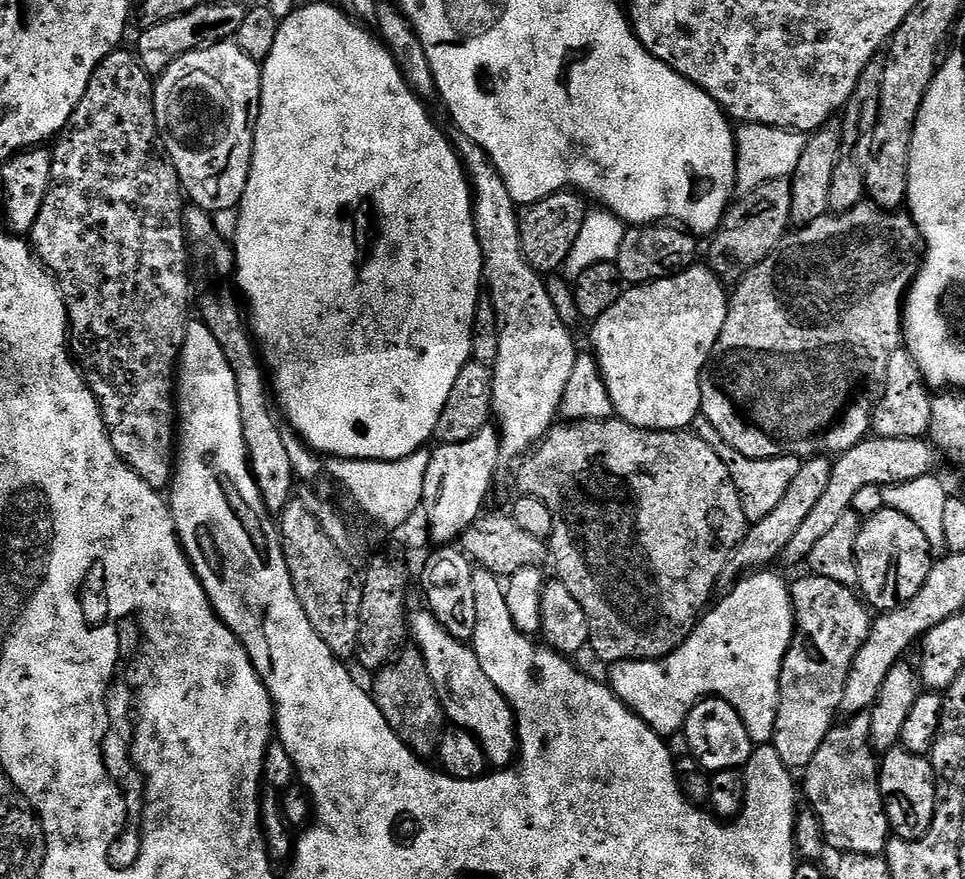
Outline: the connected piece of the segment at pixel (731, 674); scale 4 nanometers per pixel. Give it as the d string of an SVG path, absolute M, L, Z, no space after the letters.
M776 570L753 572L737 580L731 590L725 591L723 595L721 595L724 597L722 597L717 604L715 601L715 603L701 615L696 627L693 628L691 634L686 638L686 642L682 642L682 646L678 650L674 650L668 656L663 656L661 660L627 660L626 662L618 662L617 664L611 665L611 667L607 669L608 677L606 677L606 680L614 695L617 696L635 716L642 718L642 722L646 722L646 726L650 726L658 735L665 738L671 738L675 732L677 735L677 733L683 729L690 710L694 710L694 706L698 701L707 700L709 698L725 700L726 702L730 702L730 706L734 706L734 710L738 710L738 714L750 734L753 745L767 745L774 734L776 715L778 714L778 706L780 705L780 671L782 670L782 662L786 658L786 650L792 641L792 630L794 627L792 618L792 593L790 591L789 581L787 579L784 581L778 573L772 571Z

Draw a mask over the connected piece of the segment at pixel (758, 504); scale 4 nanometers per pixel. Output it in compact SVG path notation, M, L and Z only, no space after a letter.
M702 414L696 417L696 421L690 428L698 438L702 438L702 442L706 442L706 446L710 446L714 450L714 454L718 454L718 458L722 458L722 462L726 462L736 483L736 488L740 491L740 501L749 522L766 518L766 514L770 514L770 510L774 510L774 506L778 506L778 502L782 502L782 494L786 494L790 482L794 482L795 476L798 475L802 463L801 457L775 456L769 460L746 458L742 454L738 454L738 450L730 447L722 438L722 434L718 434L718 430L714 430L714 426L710 426L710 422Z

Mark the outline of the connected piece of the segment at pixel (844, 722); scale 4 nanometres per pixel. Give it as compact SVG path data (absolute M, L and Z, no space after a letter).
M870 711L859 712L853 716L841 719L826 734L822 746L814 750L814 758L810 758L807 768L803 769L802 796L808 799L816 820L820 823L820 832L824 840L836 851L836 854L850 856L883 857L884 849L888 847L890 829L888 815L884 809L884 799L880 793L880 769L878 756L872 747L870 734Z

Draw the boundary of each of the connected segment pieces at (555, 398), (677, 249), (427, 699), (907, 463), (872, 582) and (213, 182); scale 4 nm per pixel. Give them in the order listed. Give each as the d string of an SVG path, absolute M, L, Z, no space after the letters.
M459 130L453 131L450 139L460 156L460 161L464 164L468 183L472 186L472 217L484 259L486 292L487 295L488 292L492 295L490 303L496 312L496 321L500 327L498 358L496 363L491 365L492 414L500 434L500 455L505 461L512 459L515 461L533 451L543 440L544 435L557 423L562 394L566 394L566 381L574 370L578 349L576 340L572 337L573 329L559 318L558 311L547 294L545 277L536 272L524 256L518 205L514 198L510 198L510 190L506 190L506 182L502 182L502 174L498 174L490 154L486 154L486 150L482 150L482 146L474 142L474 138L466 138L466 134Z
M672 222L642 224L627 229L622 238L622 247L614 261L620 272L620 279L625 285L652 284L656 280L669 280L682 274L687 268L697 263L696 255L701 255L702 248L696 245L697 237L693 233Z
M405 647L392 663L375 673L373 680L376 681L370 687L371 698L378 710L382 710L382 718L390 722L390 730L394 730L396 737L414 755L421 758L435 757L442 734L446 731L446 717L434 690L434 682L430 682L430 670L426 670L420 649Z
M873 435L858 442L850 450L839 453L835 457L830 474L830 486L822 493L822 498L813 507L810 518L802 522L801 528L794 533L790 546L786 546L782 557L783 563L803 565L807 561L810 550L826 533L842 518L842 514L850 511L854 502L854 494L862 490L862 486L878 486L887 488L888 485L914 482L923 476L933 475L937 470L938 453L927 439L911 440L910 438L882 438Z
M885 507L861 523L856 561L860 575L858 588L863 599L873 609L876 607L877 613L892 612L910 602L914 594L922 590L922 582L926 582L934 563L934 553L926 542L926 535L910 518L906 518L906 514Z
M234 42L195 48L193 52L188 52L173 62L155 81L152 101L160 141L168 151L168 157L174 162L174 170L178 170L180 186L187 199L204 212L217 214L216 212L228 212L231 208L233 211L240 203L252 165L261 94L261 65L247 56Z

